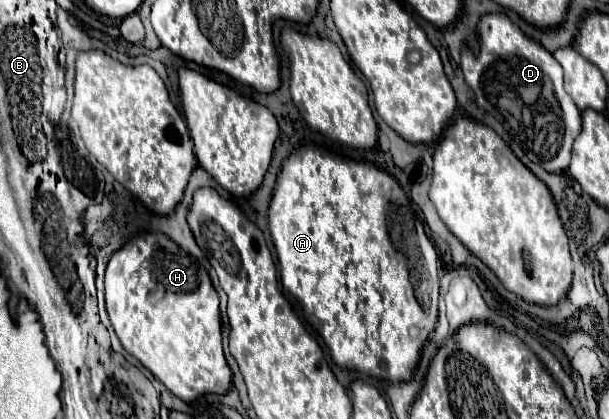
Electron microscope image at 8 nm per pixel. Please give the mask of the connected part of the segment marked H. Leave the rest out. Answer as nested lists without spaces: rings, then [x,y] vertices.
[[[156,233],[156,241],[132,239],[118,249],[106,267],[106,311],[122,347],[136,357],[158,381],[162,381],[176,397],[192,403],[200,395],[226,393],[232,371],[224,359],[220,333],[220,299],[212,287],[208,271],[198,265],[184,249],[180,249],[164,233]]]

